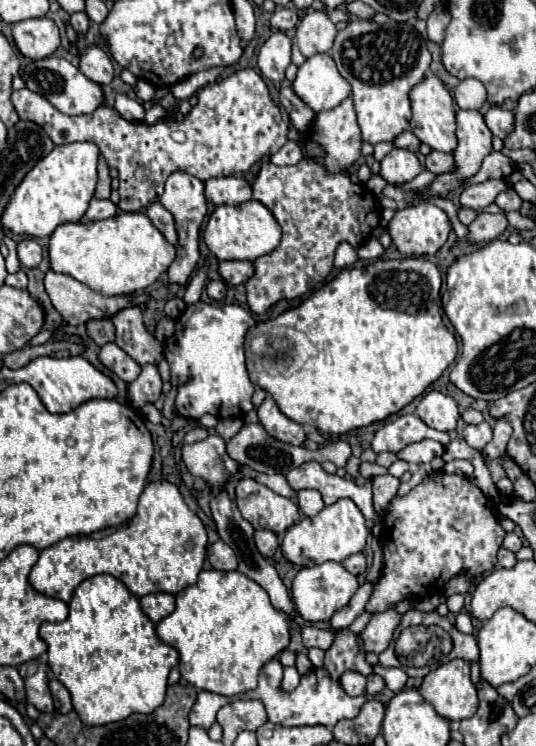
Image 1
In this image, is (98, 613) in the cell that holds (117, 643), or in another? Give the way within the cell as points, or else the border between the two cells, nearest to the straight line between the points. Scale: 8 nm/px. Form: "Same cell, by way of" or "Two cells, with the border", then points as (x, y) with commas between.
Same cell, by way of (103, 631)

